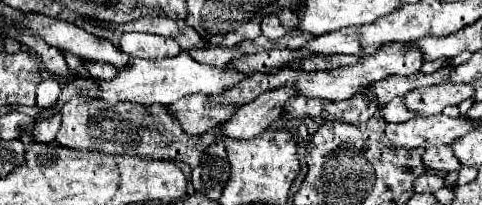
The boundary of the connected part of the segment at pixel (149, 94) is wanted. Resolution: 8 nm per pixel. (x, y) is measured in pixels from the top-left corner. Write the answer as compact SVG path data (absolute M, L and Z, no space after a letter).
M178 53L176 57L162 57L158 61L150 61L150 59L134 59L132 67L128 69L120 69L118 75L112 81L84 81L84 79L74 79L68 81L66 89L62 91L58 103L46 111L40 113L40 117L50 117L56 109L62 109L62 105L66 101L70 101L70 97L76 91L86 93L88 97L100 97L106 103L114 105L120 101L132 101L138 105L170 105L186 95L192 93L224 93L226 89L230 89L230 85L238 85L238 81L242 81L242 73L238 73L238 69L230 69L230 67L216 67L216 65L208 65L208 63L200 63L196 59L192 59L188 53Z

